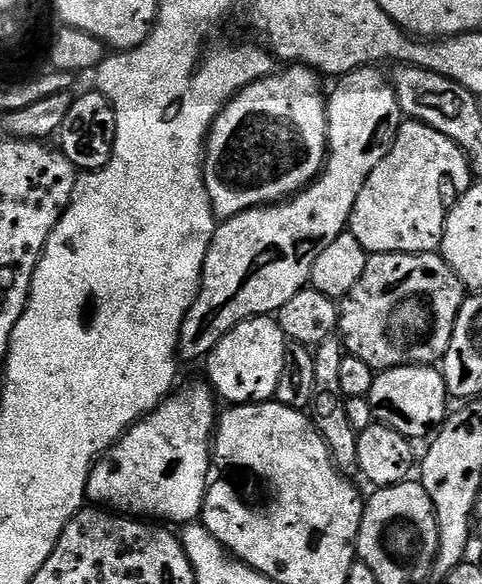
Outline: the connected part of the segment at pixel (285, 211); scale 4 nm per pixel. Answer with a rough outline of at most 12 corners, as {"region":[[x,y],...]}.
{"region":[[378,68],[341,75],[326,164],[225,219],[180,328],[205,359],[307,289],[404,115]]}

